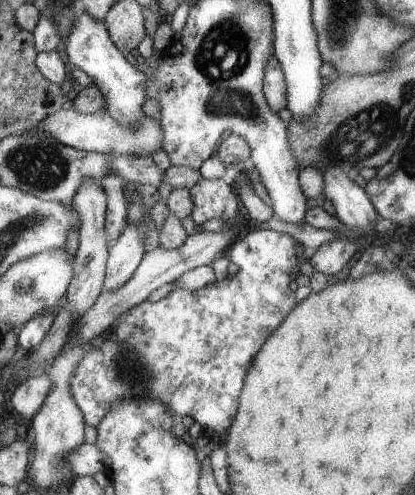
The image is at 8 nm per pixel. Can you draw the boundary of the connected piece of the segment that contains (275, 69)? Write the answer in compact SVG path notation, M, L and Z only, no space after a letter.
M273 56L266 68L264 91L269 106L275 112L288 108L288 86L285 71L278 58Z

